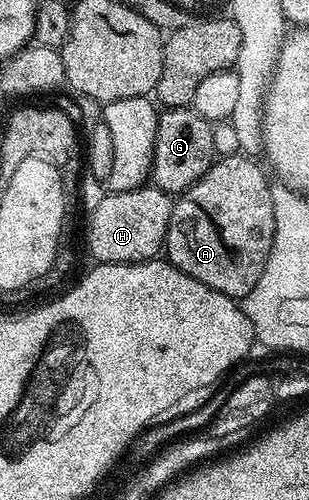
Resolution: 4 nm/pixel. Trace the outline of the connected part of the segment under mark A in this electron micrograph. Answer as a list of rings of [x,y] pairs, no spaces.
[[[246,155],[215,160],[210,170],[174,201],[174,210],[166,225],[165,260],[175,265],[181,273],[224,295],[235,299],[246,297],[262,277],[272,251],[274,208],[270,186],[267,170],[257,160]]]

